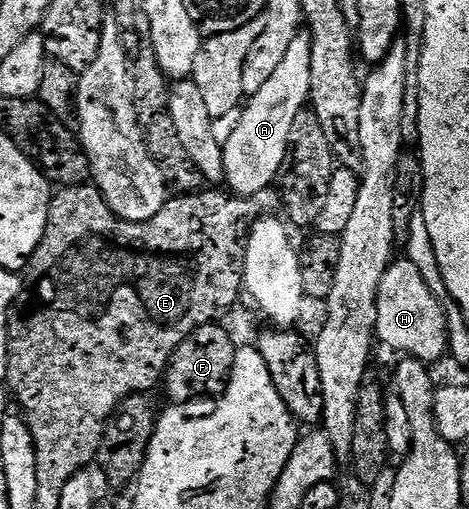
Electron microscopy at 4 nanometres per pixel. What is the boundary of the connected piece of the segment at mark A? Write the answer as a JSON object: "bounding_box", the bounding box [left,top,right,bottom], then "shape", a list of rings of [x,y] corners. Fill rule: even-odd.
{"bounding_box":[222,32,311,195],"shape":[[[300,32],[289,44],[273,76],[269,76],[269,80],[265,80],[265,84],[246,99],[239,123],[232,128],[227,142],[225,138],[222,143],[223,176],[226,185],[231,185],[236,195],[259,194],[272,185],[271,181],[274,183],[280,177],[289,158],[289,130],[311,97],[310,63],[311,35]]]}

